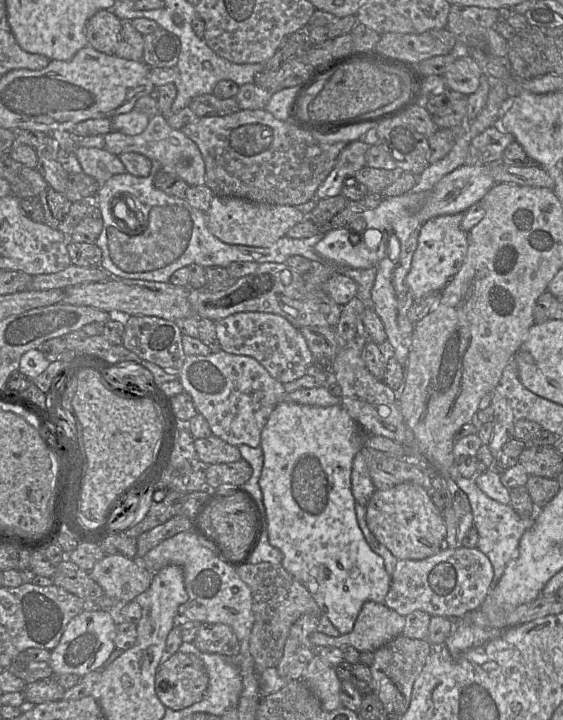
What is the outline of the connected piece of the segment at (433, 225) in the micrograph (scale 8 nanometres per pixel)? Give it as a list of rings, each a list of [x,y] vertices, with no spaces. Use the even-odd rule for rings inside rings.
[[[440,215],[422,225],[411,268],[406,276],[406,284],[415,300],[430,292],[442,291],[460,270],[468,250],[468,235],[460,225],[462,215]]]

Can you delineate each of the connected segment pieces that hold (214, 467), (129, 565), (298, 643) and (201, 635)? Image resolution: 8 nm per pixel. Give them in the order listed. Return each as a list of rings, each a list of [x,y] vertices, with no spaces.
[[[243,458],[231,463],[218,463],[205,466],[206,488],[213,488],[223,484],[233,484],[243,487],[252,476],[251,465]]]
[[[105,555],[89,572],[91,578],[104,590],[104,594],[121,604],[144,596],[153,575],[138,559],[122,555]]]
[[[305,614],[291,626],[284,654],[276,667],[280,677],[289,681],[302,679],[304,670],[319,649],[310,641],[310,635],[317,631],[319,618]]]
[[[203,624],[199,629],[194,648],[202,653],[220,654],[226,657],[236,657],[240,652],[239,641],[226,624]]]

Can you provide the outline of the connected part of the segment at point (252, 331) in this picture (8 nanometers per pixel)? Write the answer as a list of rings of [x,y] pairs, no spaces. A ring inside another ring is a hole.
[[[241,312],[216,321],[223,351],[256,359],[276,380],[289,383],[303,377],[312,364],[312,353],[300,329],[284,317],[266,312]]]

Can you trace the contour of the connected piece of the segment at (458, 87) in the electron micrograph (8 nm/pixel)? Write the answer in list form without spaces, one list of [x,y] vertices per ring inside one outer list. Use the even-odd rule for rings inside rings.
[[[459,56],[443,74],[447,87],[465,95],[474,93],[484,74],[481,66],[470,56]]]

